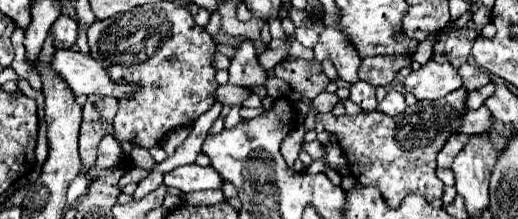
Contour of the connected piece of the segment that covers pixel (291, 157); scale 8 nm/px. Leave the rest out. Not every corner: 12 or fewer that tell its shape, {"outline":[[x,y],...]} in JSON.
{"outline":[[303,128],[289,132],[281,154],[293,170],[303,144]]}

